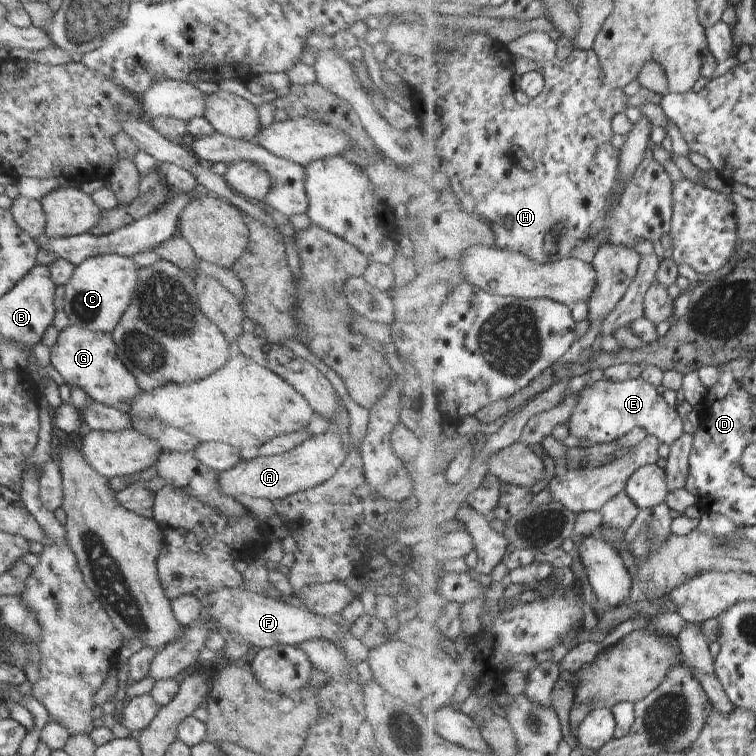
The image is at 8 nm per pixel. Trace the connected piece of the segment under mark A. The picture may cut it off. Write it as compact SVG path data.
M334 429L308 437L296 448L273 457L256 457L241 460L234 468L219 473L221 491L228 496L248 494L252 498L264 498L276 502L287 496L304 492L326 482L344 464L347 453L341 436Z

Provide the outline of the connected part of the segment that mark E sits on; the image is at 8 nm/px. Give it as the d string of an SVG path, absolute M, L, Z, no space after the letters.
M642 377L627 381L602 379L581 388L579 403L566 425L575 443L586 445L615 443L622 436L630 434L636 426L642 426L648 434L660 437L660 440L671 447L685 435L682 418L678 409L672 408L666 402L666 398L658 392L657 386L649 384Z

